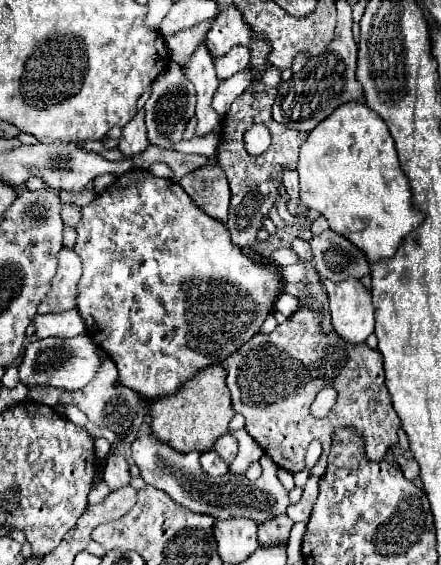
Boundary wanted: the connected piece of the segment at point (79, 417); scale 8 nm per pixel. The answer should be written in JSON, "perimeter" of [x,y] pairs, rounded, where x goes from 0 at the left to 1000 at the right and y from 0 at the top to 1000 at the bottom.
{"perimeter":[[[141,713],[141,720],[145,720],[145,727],[150,727],[150,738],[163,745],[163,749],[172,749],[172,752],[186,752],[186,756],[195,756],[195,735],[177,724],[177,720],[168,720],[168,717],[150,717],[150,713]]]}

